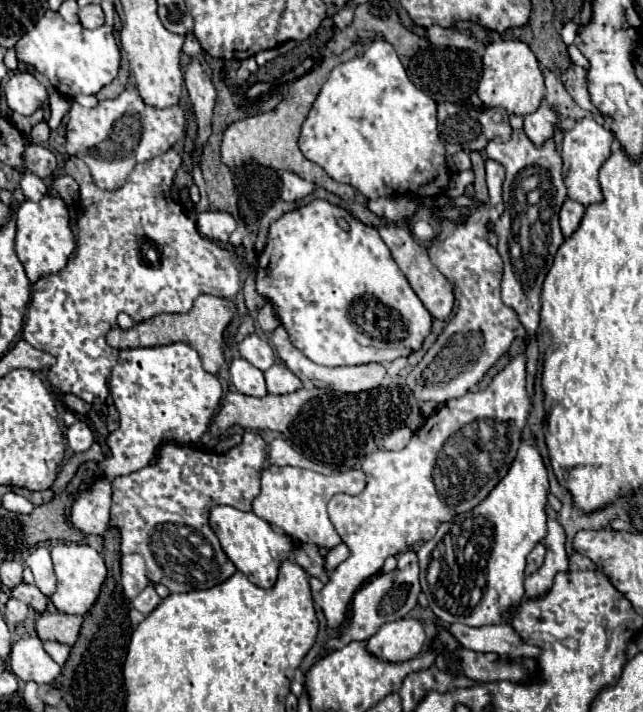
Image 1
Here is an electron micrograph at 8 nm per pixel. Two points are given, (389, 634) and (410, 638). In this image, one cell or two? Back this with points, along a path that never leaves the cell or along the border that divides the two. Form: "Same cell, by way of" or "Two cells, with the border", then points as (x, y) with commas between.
Same cell, by way of (408, 640)

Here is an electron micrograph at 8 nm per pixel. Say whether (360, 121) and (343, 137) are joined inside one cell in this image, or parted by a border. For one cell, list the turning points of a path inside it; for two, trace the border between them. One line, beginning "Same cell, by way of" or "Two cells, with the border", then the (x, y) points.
Same cell, by way of (349, 127)

